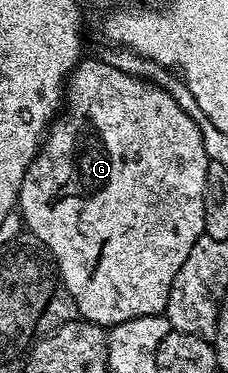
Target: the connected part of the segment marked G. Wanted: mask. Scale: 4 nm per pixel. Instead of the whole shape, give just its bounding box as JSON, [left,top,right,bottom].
[16,59,212,327]

